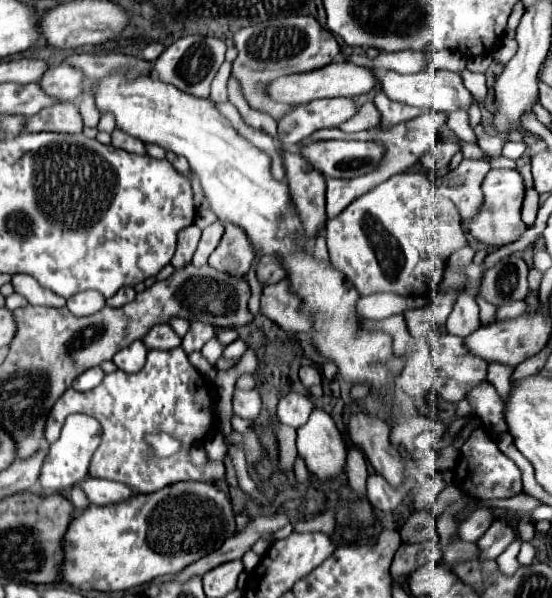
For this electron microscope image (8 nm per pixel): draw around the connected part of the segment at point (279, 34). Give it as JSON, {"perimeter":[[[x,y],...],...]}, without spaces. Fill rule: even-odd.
{"perimeter":[[[312,16],[272,18],[254,26],[240,28],[234,34],[234,46],[238,50],[238,56],[232,62],[232,78],[240,82],[240,90],[246,96],[250,108],[262,110],[270,114],[274,120],[284,118],[290,110],[294,110],[294,106],[272,100],[268,94],[264,94],[264,90],[260,92],[258,84],[266,86],[266,82],[270,84],[286,74],[302,74],[308,70],[318,70],[334,62],[340,54],[340,46],[336,38],[328,30],[324,30]]]}

